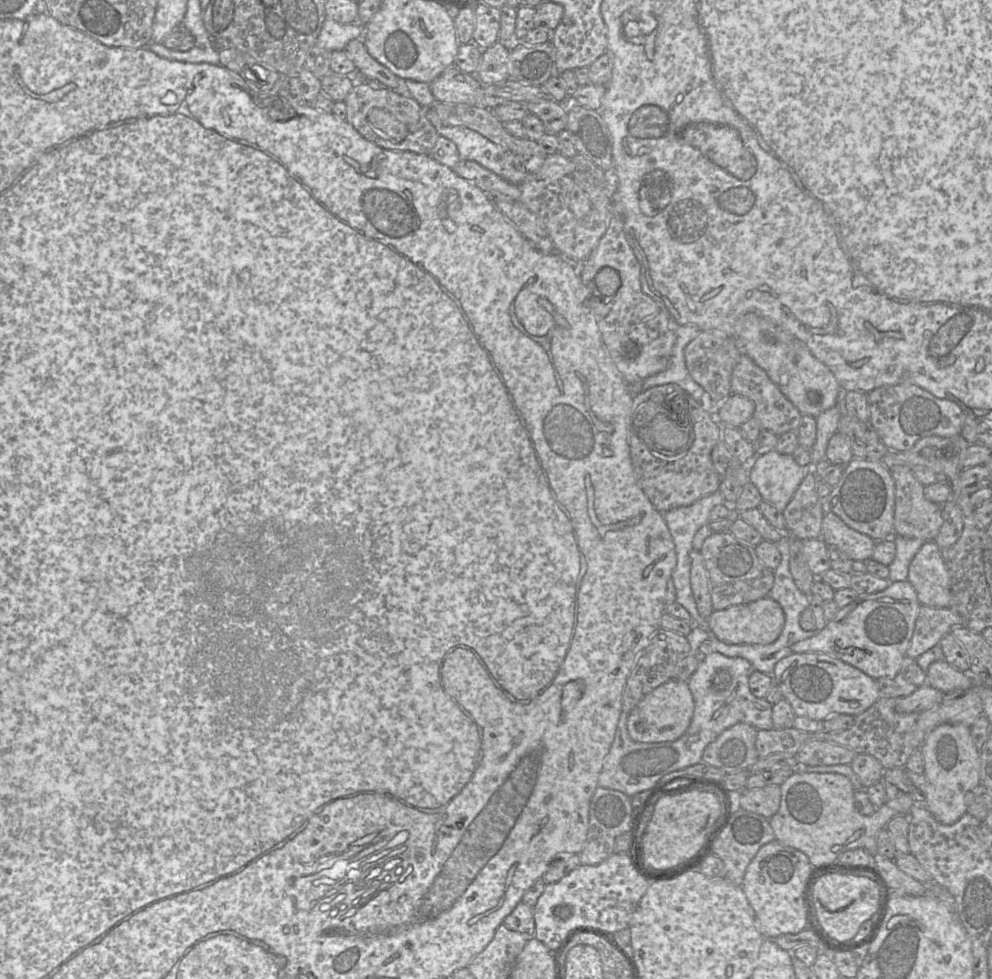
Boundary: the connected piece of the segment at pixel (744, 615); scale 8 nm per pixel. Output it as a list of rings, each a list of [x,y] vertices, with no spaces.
[[[766,596],[754,602],[714,610],[707,619],[709,628],[715,636],[729,644],[770,644],[782,633],[785,614],[781,605]]]

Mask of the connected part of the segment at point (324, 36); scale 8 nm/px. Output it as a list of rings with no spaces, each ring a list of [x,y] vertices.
[[[326,17],[316,45],[331,52],[344,50],[351,40],[363,37],[364,26],[358,22],[340,24]]]

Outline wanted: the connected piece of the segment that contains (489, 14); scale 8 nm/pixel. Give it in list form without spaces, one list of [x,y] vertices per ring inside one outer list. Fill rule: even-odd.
[[[477,3],[474,7],[476,27],[473,41],[479,48],[487,49],[499,40],[500,8]]]

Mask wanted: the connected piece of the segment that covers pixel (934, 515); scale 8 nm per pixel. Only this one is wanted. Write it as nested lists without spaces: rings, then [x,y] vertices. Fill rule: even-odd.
[[[894,466],[889,470],[895,484],[894,534],[923,541],[934,541],[943,524],[942,505],[926,498],[925,486],[916,478],[912,468]]]

